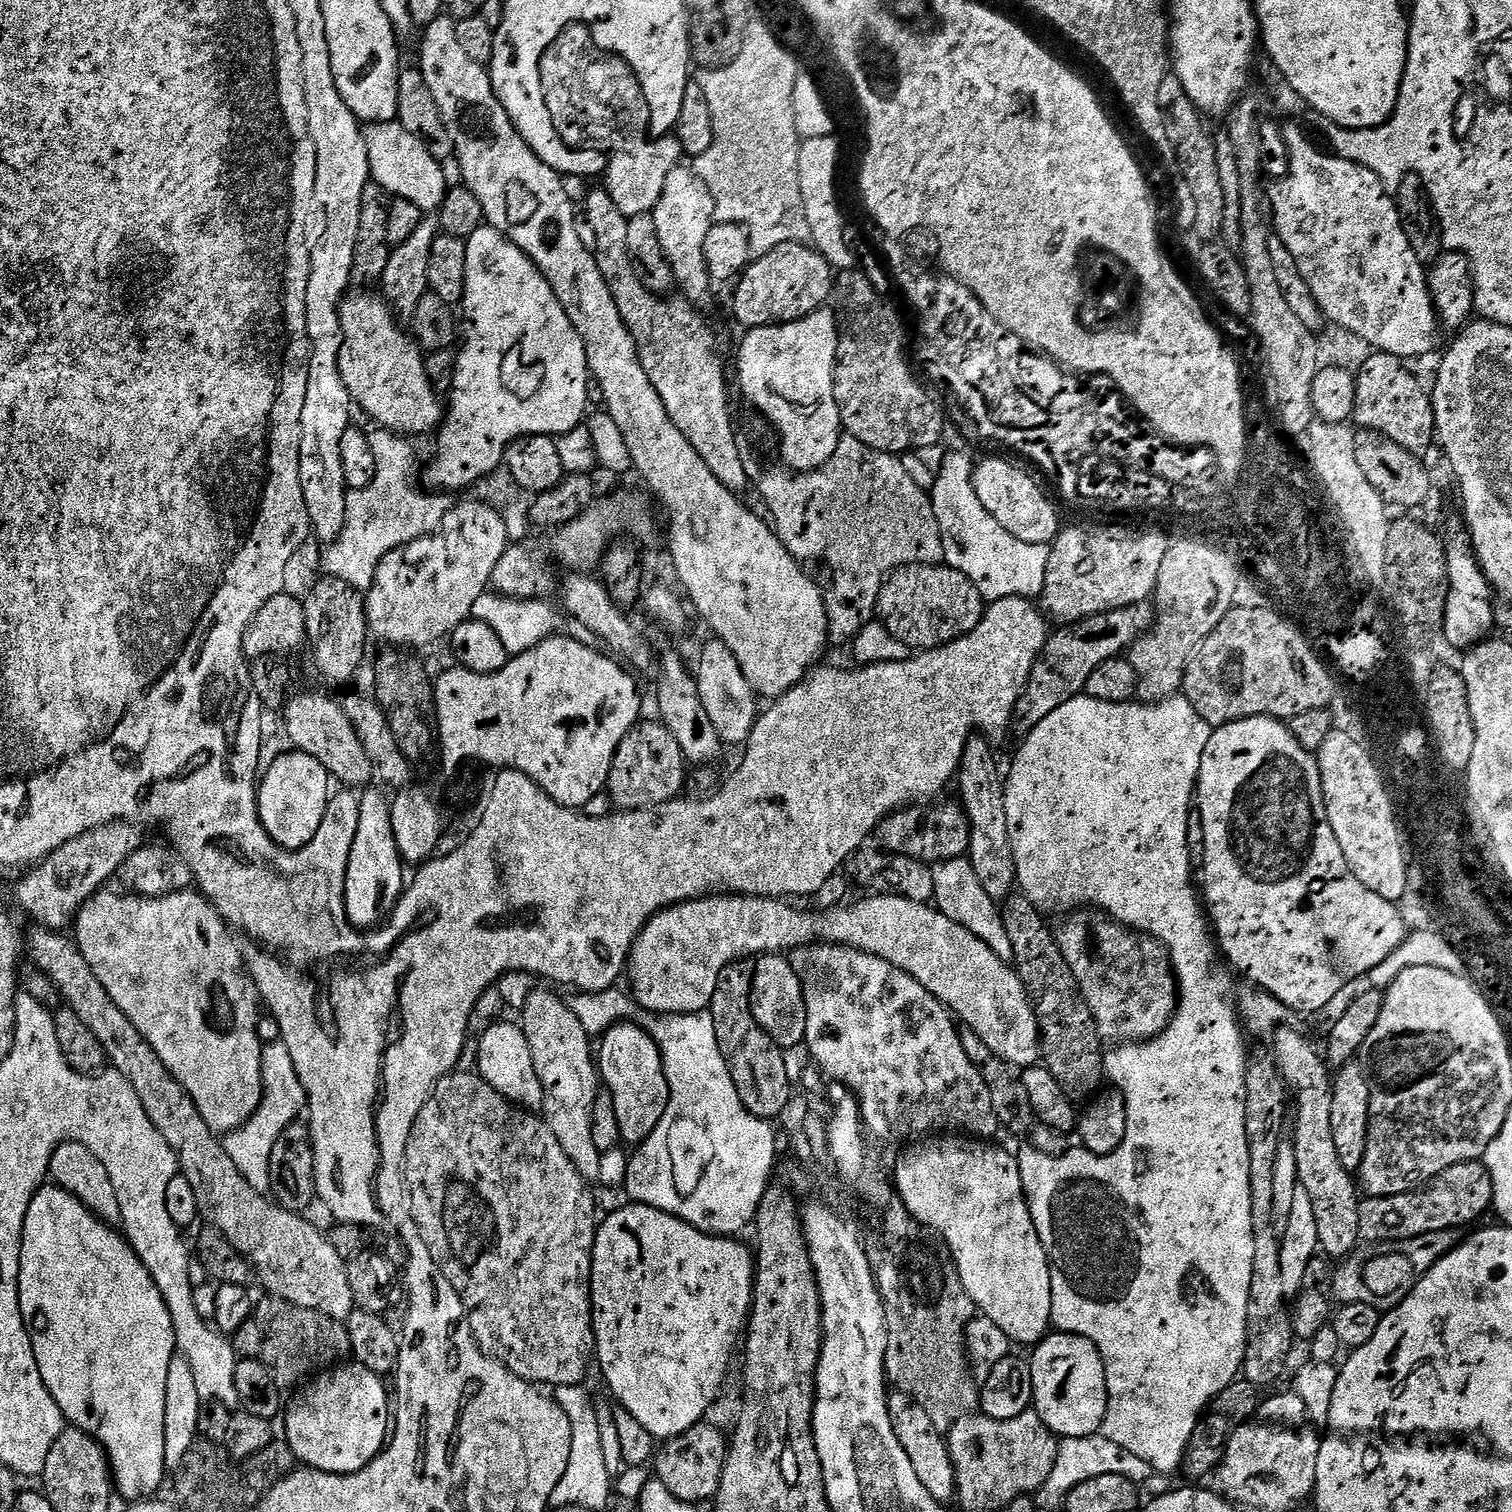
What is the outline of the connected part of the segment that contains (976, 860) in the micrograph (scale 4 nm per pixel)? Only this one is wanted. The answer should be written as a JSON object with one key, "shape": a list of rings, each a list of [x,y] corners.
{"shape":[[[980,734],[969,736],[966,742],[958,773],[958,803],[968,815],[970,826],[966,859],[972,863],[972,869],[978,876],[978,882],[982,884],[982,890],[986,890],[992,900],[1003,902],[1013,895],[1016,867],[1010,846],[1010,830],[1006,826],[1005,777],[996,769],[996,756],[987,743],[991,744]]]}

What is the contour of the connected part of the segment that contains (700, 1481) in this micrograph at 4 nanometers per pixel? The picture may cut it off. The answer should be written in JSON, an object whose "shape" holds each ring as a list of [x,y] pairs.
{"shape":[[[701,1422],[695,1424],[690,1430],[686,1430],[681,1436],[676,1436],[672,1440],[663,1441],[664,1448],[655,1453],[654,1465],[656,1464],[655,1479],[662,1482],[662,1486],[666,1486],[666,1490],[670,1490],[670,1494],[674,1494],[674,1498],[678,1498],[683,1504],[703,1505],[702,1502],[711,1501],[715,1497],[716,1491],[720,1489],[720,1479],[722,1478],[722,1470],[724,1469],[724,1460],[728,1456],[730,1440],[727,1435],[723,1436],[714,1425],[709,1422]]]}

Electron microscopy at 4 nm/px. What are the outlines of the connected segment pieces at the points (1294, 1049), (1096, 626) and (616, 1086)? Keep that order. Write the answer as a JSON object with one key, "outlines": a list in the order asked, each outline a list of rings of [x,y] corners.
{"outlines":[[[[1281,1027],[1275,1033],[1274,1063],[1294,1105],[1294,1115],[1290,1120],[1290,1142],[1294,1146],[1294,1158],[1298,1158],[1300,1187],[1306,1190],[1306,1194],[1310,1194],[1310,1202],[1314,1205],[1314,1219],[1320,1239],[1319,1251],[1329,1261],[1340,1262],[1357,1251],[1356,1244],[1360,1240],[1358,1210],[1362,1196],[1353,1173],[1342,1166],[1334,1146],[1334,1129],[1330,1127],[1333,1077],[1329,1065],[1321,1053],[1320,1056],[1316,1053],[1315,1046],[1304,1040],[1302,1033],[1288,1027]]],[[[1151,603],[1135,604],[1118,610],[1103,612],[1076,623],[1060,626],[1049,635],[1040,651],[1039,658],[1030,670],[1030,678],[1024,687],[1024,693],[1018,698],[1015,715],[1018,724],[1024,730],[1031,730],[1046,718],[1046,714],[1054,714],[1058,706],[1070,702],[1081,695],[1086,686],[1086,678],[1102,666],[1102,662],[1115,660],[1121,654],[1127,653],[1132,647],[1132,641],[1152,630],[1156,613]]],[[[614,1024],[599,1037],[598,1071],[603,1087],[614,1098],[614,1114],[618,1114],[621,1141],[625,1145],[639,1146],[654,1134],[654,1126],[662,1122],[670,1098],[664,1063],[652,1035],[638,1024]]]]}

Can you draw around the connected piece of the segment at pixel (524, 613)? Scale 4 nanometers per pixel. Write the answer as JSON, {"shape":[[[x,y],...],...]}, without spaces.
{"shape":[[[487,592],[482,595],[471,607],[471,619],[477,623],[484,623],[502,641],[510,656],[520,655],[526,650],[533,649],[552,635],[561,635],[574,638],[575,641],[593,647],[597,643],[596,635],[587,630],[582,622],[567,616],[559,609],[554,610],[544,600],[516,600],[501,596],[496,592]]]}

